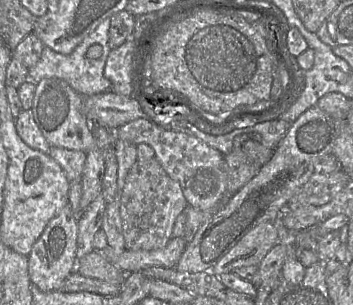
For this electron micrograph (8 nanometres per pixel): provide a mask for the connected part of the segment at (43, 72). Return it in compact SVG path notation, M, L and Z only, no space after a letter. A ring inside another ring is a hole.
M106 18L68 55L60 54L44 46L39 61L29 69L28 81L37 84L44 78L58 78L67 82L83 97L112 91L111 82L104 76L104 67L111 51L109 46L109 28L110 18ZM94 44L102 46L102 55L98 59L89 59L86 56L86 52Z

